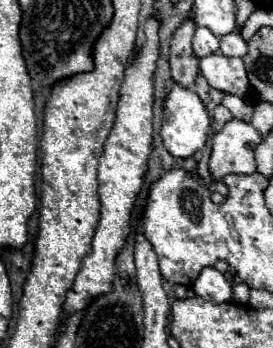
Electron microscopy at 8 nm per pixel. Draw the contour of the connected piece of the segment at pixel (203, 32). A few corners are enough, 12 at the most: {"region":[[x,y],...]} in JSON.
{"region":[[196,27],[194,53],[206,57],[218,51],[218,37],[206,27]]}

